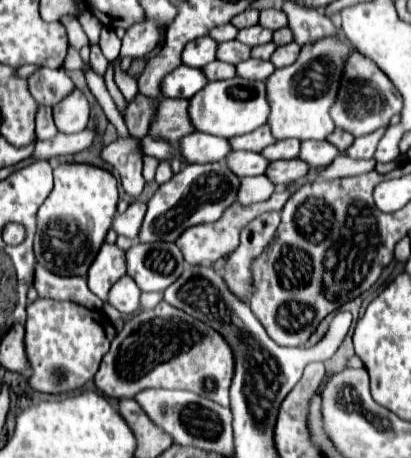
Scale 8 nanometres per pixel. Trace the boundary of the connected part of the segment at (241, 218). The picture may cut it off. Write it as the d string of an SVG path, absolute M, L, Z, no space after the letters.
M284 190L284 192L274 192L266 202L258 202L258 204L252 204L252 206L242 206L242 204L232 204L224 214L222 218L216 222L216 224L198 224L198 226L192 226L188 230L182 232L182 236L176 240L176 246L182 250L184 254L184 260L188 264L194 264L194 266L210 266L214 264L218 258L224 258L228 254L232 254L238 244L240 244L240 232L242 228L252 222L258 214L262 212L270 212L270 210L276 210L280 212L288 200L290 192Z

